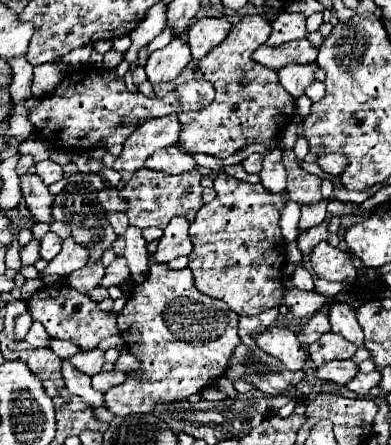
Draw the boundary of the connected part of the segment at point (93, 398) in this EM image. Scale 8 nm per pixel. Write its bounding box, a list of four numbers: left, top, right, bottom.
[62,360,104,408]

